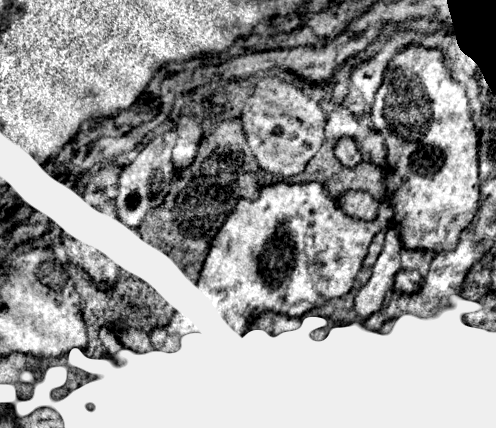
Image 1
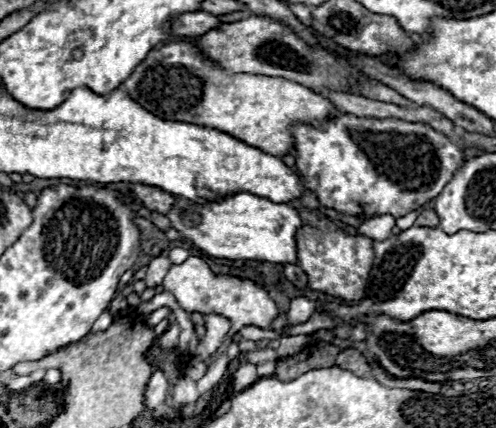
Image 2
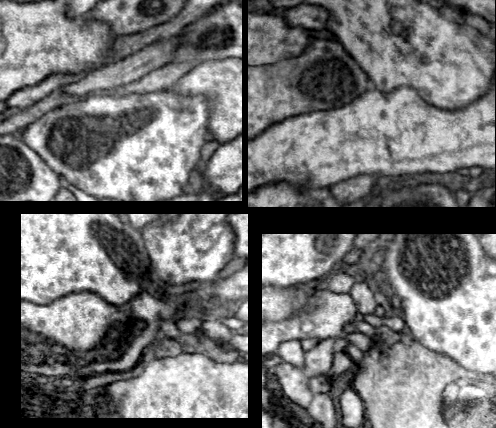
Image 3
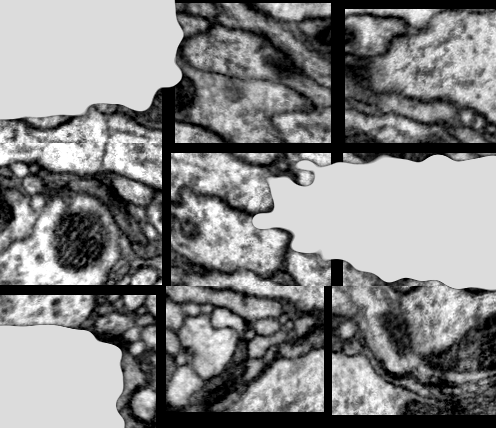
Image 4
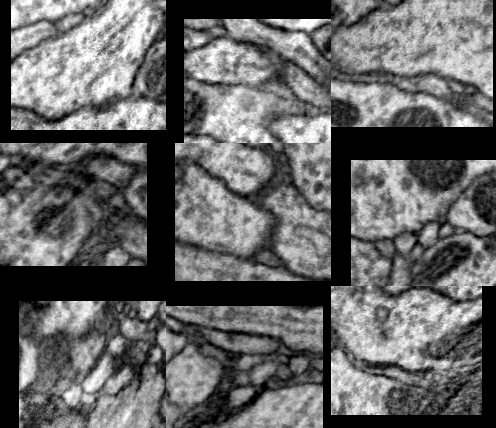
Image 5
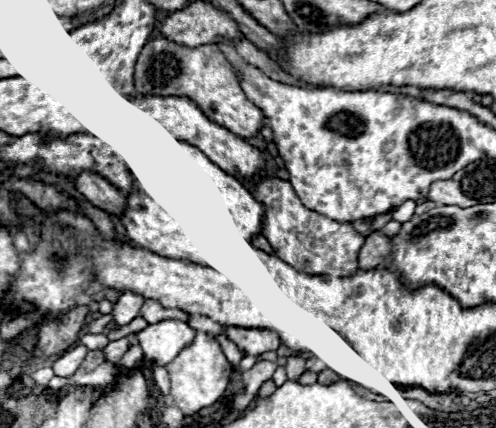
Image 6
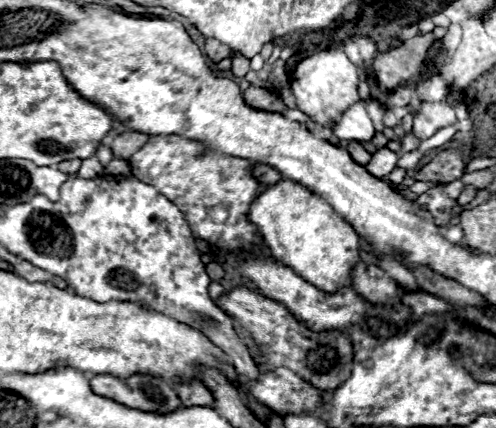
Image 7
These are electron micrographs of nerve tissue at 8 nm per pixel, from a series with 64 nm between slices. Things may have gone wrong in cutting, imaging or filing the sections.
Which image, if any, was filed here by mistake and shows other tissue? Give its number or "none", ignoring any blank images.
1

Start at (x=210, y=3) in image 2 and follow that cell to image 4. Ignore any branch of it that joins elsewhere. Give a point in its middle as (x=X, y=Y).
(x=205, y=9)

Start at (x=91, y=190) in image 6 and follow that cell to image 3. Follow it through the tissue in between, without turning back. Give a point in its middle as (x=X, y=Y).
(x=350, y=190)

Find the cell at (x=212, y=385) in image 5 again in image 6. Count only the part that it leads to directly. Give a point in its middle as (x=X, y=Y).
(x=201, y=376)

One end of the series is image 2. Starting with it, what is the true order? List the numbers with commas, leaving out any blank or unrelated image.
2, 3, 4, 5, 6, 7

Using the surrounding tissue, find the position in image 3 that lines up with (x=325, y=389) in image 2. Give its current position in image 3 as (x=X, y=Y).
(x=186, y=374)

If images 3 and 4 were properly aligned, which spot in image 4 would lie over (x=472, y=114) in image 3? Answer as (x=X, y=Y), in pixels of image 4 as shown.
(x=24, y=130)

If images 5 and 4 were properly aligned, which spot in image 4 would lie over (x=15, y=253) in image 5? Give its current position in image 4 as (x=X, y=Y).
(x=37, y=278)

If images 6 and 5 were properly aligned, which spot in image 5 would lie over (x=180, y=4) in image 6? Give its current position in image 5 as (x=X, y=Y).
(x=191, y=42)

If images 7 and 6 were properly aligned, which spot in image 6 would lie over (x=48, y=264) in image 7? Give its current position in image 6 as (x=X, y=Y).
(x=438, y=112)

